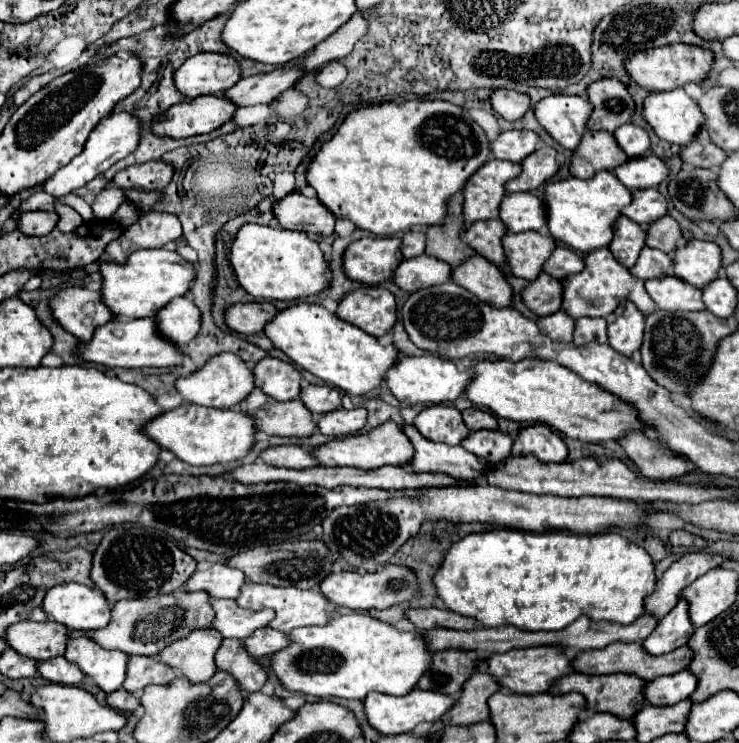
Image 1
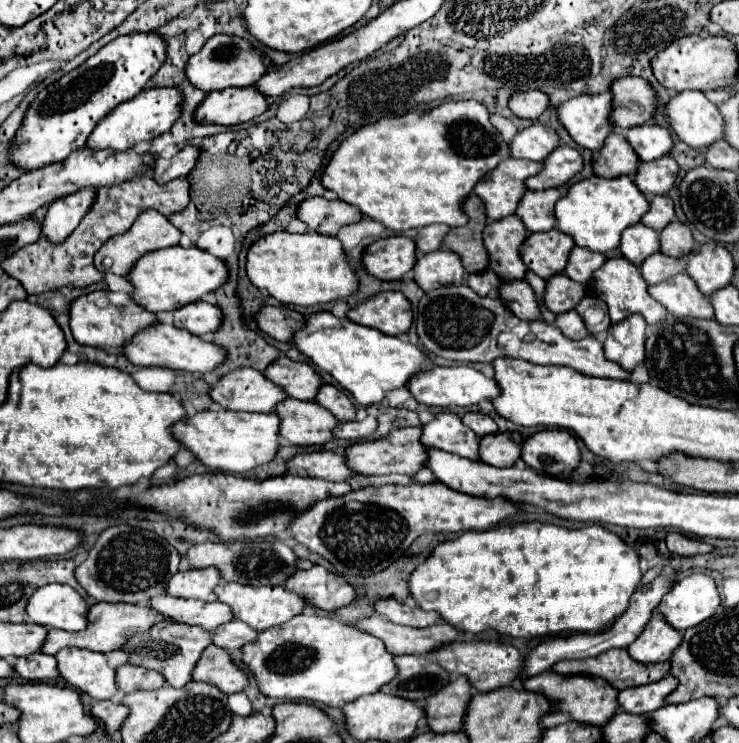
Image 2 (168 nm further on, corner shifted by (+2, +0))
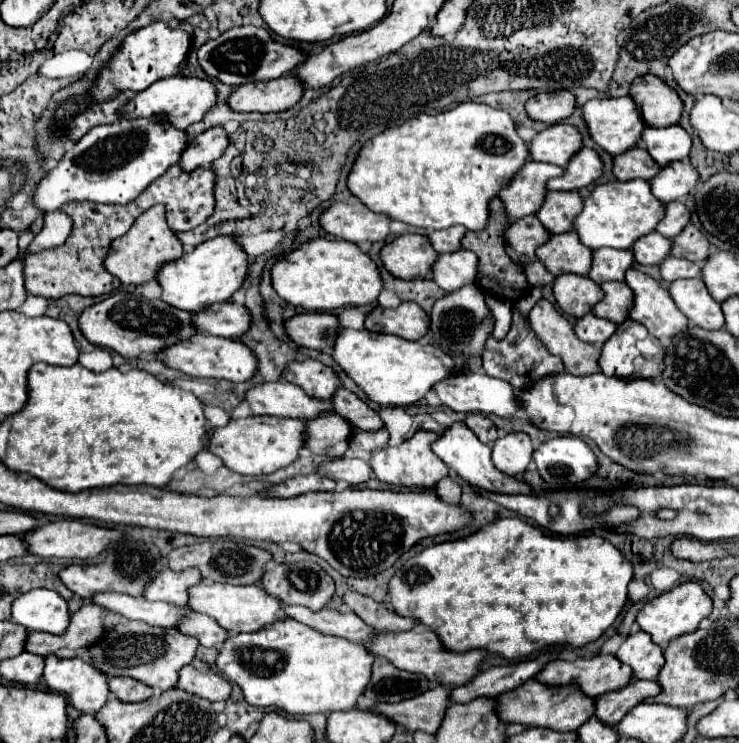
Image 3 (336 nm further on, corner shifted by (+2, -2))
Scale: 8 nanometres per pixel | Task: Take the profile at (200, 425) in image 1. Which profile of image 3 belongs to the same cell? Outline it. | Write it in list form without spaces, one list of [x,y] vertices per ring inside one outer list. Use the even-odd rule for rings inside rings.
[[[250,416],[230,420],[224,428],[214,428],[210,436],[210,452],[214,452],[226,468],[244,476],[272,474],[286,468],[298,458],[298,450],[304,446],[306,422],[298,418],[276,418],[276,416]]]

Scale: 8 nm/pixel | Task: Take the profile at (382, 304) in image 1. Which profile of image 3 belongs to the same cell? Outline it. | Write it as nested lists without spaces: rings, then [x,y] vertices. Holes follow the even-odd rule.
[[[402,302],[398,308],[380,308],[376,306],[368,318],[366,328],[370,332],[394,334],[406,340],[418,340],[430,330],[428,314],[414,302]]]

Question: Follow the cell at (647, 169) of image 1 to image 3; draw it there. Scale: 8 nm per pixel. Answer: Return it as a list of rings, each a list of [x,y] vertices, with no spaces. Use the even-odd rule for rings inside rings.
[[[690,160],[684,162],[672,162],[670,166],[664,166],[656,178],[650,180],[652,192],[660,202],[668,204],[674,200],[686,198],[696,184],[700,182],[700,176],[696,168],[690,164]]]

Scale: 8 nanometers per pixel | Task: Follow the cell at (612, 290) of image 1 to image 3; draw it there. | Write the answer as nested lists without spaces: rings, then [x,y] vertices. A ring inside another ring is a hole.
[[[628,270],[626,284],[634,290],[634,308],[630,318],[642,322],[656,338],[672,338],[690,328],[690,320],[678,310],[666,286],[652,276]]]

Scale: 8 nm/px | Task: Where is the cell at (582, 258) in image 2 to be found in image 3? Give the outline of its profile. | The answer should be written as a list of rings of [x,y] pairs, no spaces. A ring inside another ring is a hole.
[[[598,248],[594,250],[594,262],[588,278],[602,284],[606,280],[624,280],[626,270],[634,264],[634,254],[630,250],[616,250],[616,248]]]

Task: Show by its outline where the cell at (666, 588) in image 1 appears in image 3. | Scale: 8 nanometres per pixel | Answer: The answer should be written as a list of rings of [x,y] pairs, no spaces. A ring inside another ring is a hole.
[[[540,654],[534,660],[524,660],[524,662],[508,664],[508,666],[480,670],[468,684],[454,688],[450,692],[450,700],[462,704],[474,698],[496,698],[498,694],[514,690],[522,686],[526,680],[534,678],[538,670],[552,658],[556,658],[556,654]]]

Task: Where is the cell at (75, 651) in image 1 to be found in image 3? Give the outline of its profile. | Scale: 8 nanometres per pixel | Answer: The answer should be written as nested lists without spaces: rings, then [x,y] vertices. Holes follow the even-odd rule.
[[[44,658],[44,684],[58,694],[64,694],[82,714],[96,714],[108,700],[106,676],[98,674],[90,662],[82,658]]]

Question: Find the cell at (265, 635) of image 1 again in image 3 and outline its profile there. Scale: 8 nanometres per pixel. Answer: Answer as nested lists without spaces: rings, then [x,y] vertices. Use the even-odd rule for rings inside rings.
[[[188,612],[184,618],[180,618],[176,628],[182,634],[196,638],[202,646],[216,646],[218,642],[224,642],[228,638],[228,632],[222,630],[222,626],[218,626],[218,622],[214,622],[206,614],[198,614],[198,612]]]

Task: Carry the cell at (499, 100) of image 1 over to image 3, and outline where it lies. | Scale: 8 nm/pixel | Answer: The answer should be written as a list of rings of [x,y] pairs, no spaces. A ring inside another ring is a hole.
[[[560,90],[552,94],[536,94],[526,104],[528,116],[544,124],[558,124],[570,118],[574,108],[576,108],[576,96],[570,90]]]

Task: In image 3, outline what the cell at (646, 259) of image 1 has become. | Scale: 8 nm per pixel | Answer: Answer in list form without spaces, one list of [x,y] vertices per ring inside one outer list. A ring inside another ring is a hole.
[[[674,256],[666,258],[666,262],[660,264],[660,272],[666,282],[674,282],[678,278],[702,278],[702,266]]]

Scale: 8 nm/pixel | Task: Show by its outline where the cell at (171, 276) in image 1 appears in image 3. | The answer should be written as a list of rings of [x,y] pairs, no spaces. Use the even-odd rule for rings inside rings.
[[[218,236],[214,240],[206,240],[202,246],[196,246],[192,252],[178,258],[178,262],[168,262],[160,270],[158,282],[162,286],[162,300],[192,314],[208,308],[210,304],[228,302],[232,294],[242,288],[248,266],[248,254],[234,236]]]

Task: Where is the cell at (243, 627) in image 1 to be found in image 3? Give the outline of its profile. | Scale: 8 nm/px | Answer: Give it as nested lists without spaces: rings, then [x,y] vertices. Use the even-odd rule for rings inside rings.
[[[98,592],[90,598],[90,602],[120,614],[126,620],[138,620],[148,626],[160,628],[176,626],[178,618],[190,612],[190,608],[170,606],[166,602],[150,602],[146,598],[130,598],[128,594],[114,594],[114,592]]]

